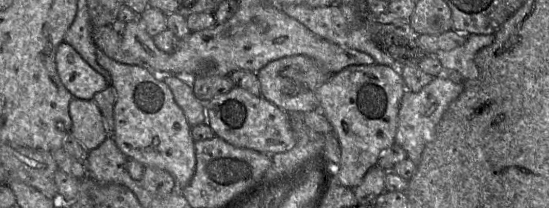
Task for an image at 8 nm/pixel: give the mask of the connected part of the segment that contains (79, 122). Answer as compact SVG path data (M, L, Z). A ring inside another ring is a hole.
M74 97L69 103L69 114L72 120L70 135L87 151L98 147L108 137L102 113L92 99Z

